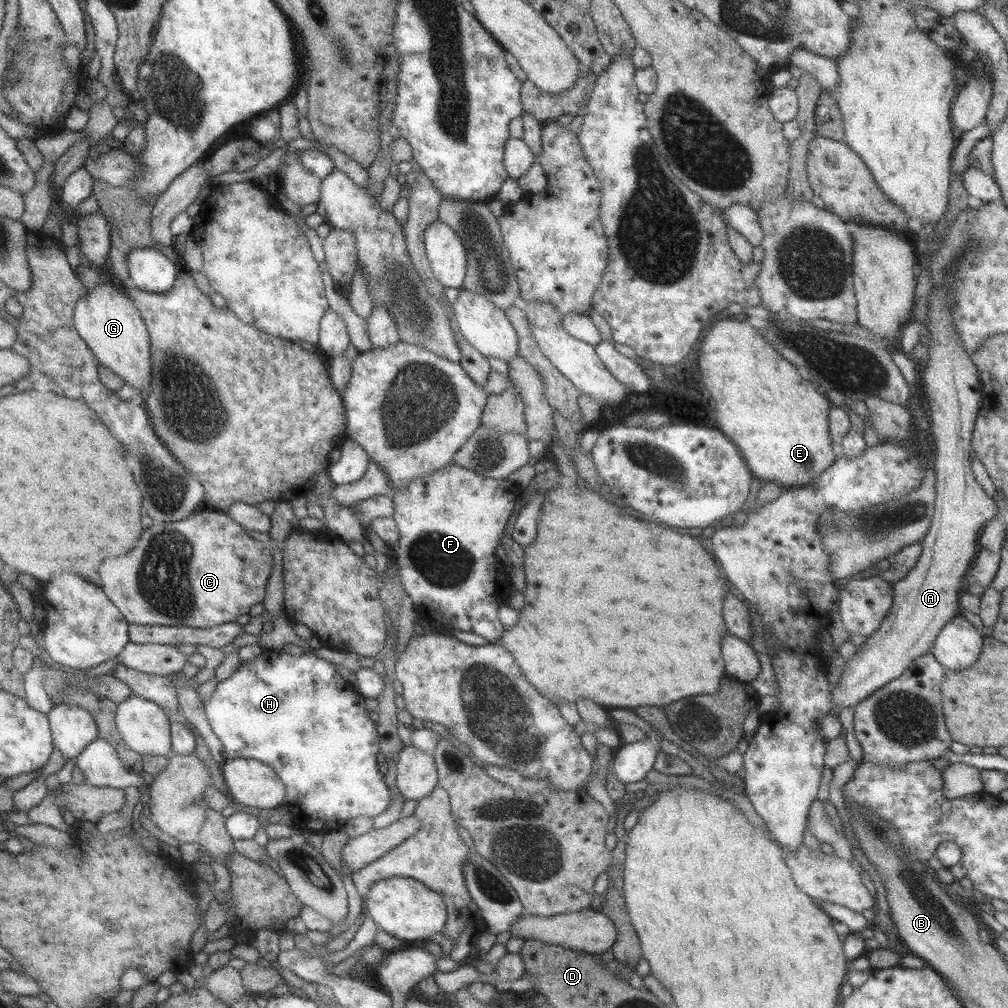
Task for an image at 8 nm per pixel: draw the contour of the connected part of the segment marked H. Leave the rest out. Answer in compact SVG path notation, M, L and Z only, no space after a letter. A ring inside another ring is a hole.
M263 649L252 660L240 662L239 666L235 668L235 672L229 678L225 678L224 681L218 682L209 698L202 703L211 730L215 733L217 739L222 742L225 757L227 759L245 758L258 760L258 762L270 767L283 784L284 804L288 812L294 817L295 825L301 826L306 832L324 834L329 831L340 832L347 820L358 816L366 816L373 819L392 804L391 791L389 791L377 766L376 756L380 752L377 730L375 724L367 715L369 710L366 708L364 701L365 699L358 691L352 688L349 682L335 671L333 663L327 662L327 660L323 660L323 658L319 658L309 652L294 656L287 654L281 649Z

